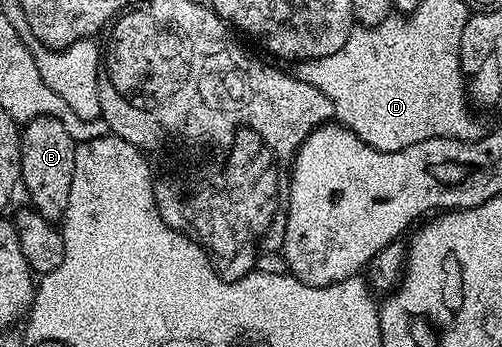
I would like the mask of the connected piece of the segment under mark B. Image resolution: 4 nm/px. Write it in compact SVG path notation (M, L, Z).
M36 117L24 122L21 134L21 180L29 188L28 204L43 219L60 222L67 211L67 195L75 179L75 151L78 142L67 135L63 123L54 117Z

